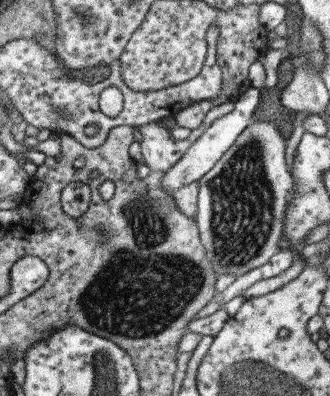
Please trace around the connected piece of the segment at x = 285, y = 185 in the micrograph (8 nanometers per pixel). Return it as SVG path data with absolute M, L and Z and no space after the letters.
M252 122L247 126L224 156L198 180L196 225L200 231L200 241L206 249L206 257L214 266L218 276L240 276L263 266L281 248L278 243L282 237L282 222L286 204L294 189L294 177L286 164L286 143L274 122Z

